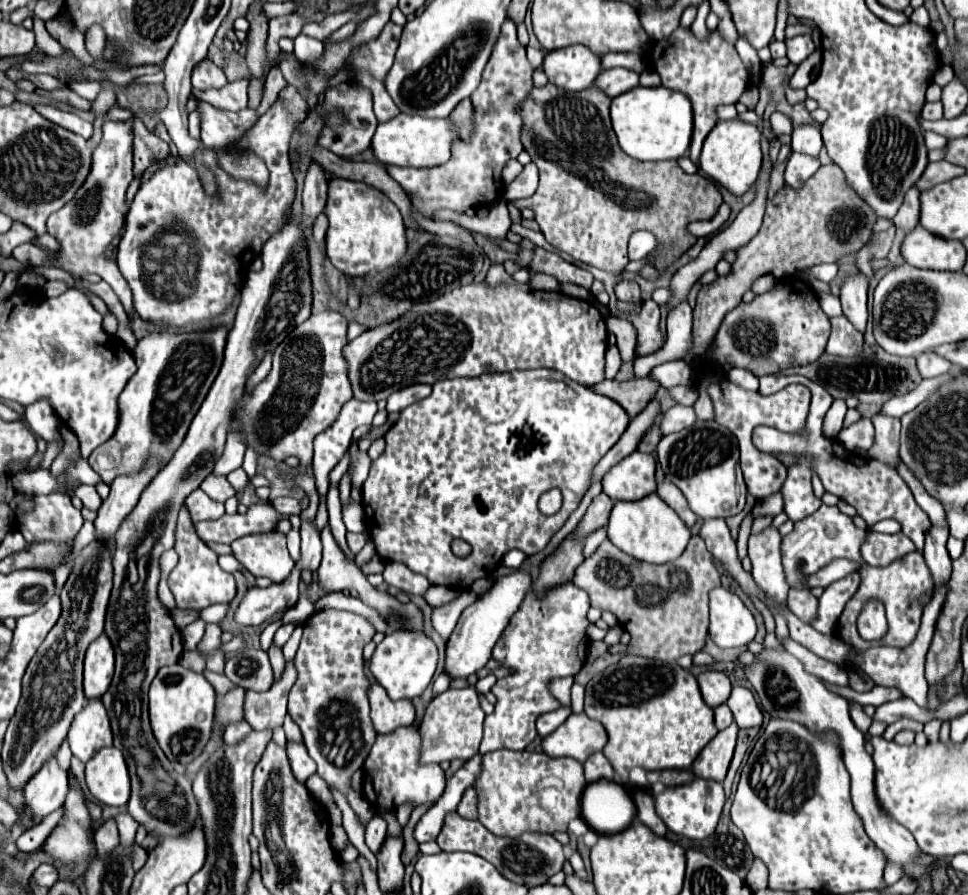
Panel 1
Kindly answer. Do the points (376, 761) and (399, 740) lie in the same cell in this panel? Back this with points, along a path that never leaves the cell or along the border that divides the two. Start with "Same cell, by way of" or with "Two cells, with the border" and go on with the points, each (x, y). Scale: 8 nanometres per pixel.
Same cell, by way of (375, 759), (383, 744)

